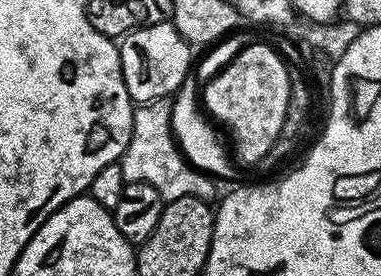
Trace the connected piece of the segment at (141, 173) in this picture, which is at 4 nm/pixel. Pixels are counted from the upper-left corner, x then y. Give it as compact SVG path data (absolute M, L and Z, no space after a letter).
M162 98L152 102L140 102L135 106L133 128L129 136L129 144L121 159L123 175L129 182L153 184L163 197L164 203L181 200L181 196L214 199L216 183L204 171L196 170L187 161L175 136L175 128L171 124L173 102L171 98Z

